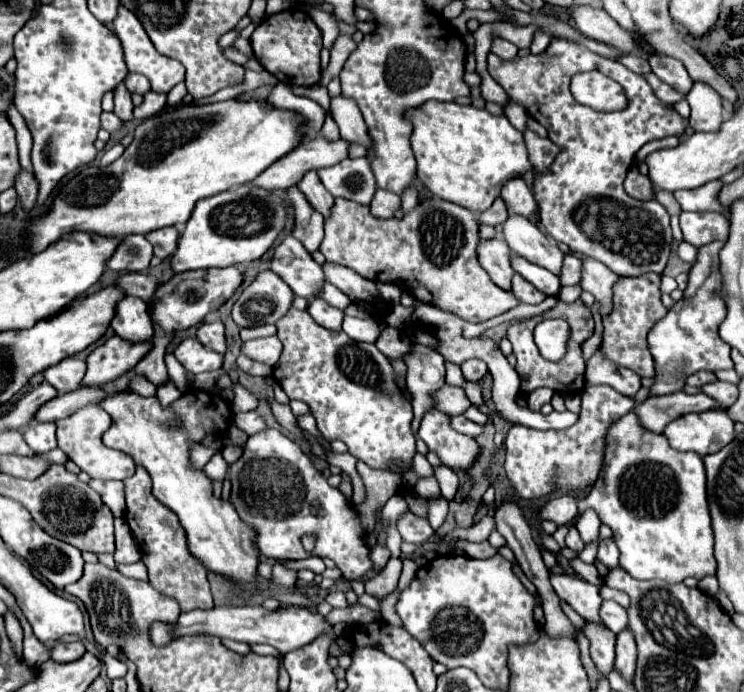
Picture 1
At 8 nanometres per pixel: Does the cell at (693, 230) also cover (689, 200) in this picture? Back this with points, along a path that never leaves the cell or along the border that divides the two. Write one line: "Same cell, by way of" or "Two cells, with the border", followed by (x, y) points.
Two cells, with the border (683, 212), (715, 211), (723, 213), (725, 216), (728, 217)

